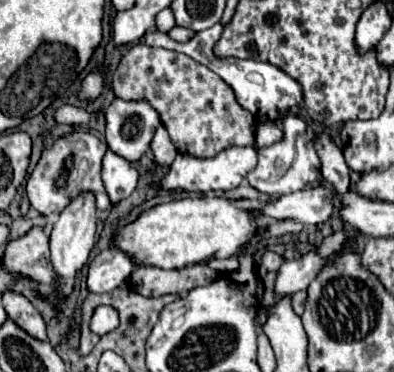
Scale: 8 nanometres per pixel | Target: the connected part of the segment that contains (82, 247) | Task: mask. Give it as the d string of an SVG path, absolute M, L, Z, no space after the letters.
M84 193L70 201L70 205L60 213L58 221L52 227L50 235L50 261L56 273L56 293L62 297L68 297L74 291L76 273L86 265L90 249L96 241L96 205L94 195Z

